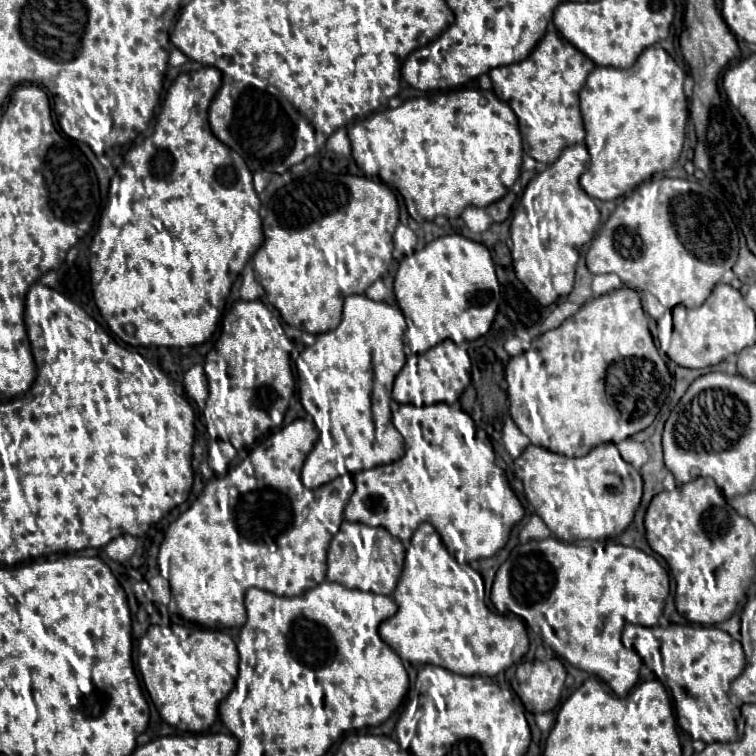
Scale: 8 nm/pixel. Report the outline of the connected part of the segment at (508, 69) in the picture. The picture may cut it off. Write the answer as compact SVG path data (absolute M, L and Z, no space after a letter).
M548 31L532 51L532 57L490 71L494 93L498 99L514 107L518 115L526 155L540 163L552 165L564 147L584 141L579 93L594 67L596 65L560 33Z

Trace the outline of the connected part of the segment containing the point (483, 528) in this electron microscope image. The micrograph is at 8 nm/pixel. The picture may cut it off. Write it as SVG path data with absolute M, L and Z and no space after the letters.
M434 403L421 407L398 405L392 421L404 438L404 457L394 463L354 475L356 491L352 493L344 509L344 519L370 527L384 527L390 531L390 535L402 541L410 541L416 527L428 521L436 527L446 549L450 555L454 555L458 563L492 557L498 549L506 545L514 523L524 517L524 507L514 495L504 471L496 465L496 457L487 433L457 404Z

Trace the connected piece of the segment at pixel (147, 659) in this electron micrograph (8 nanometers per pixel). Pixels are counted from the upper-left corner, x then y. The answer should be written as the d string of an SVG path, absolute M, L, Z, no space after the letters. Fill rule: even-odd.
M177 624L150 625L146 635L138 644L137 668L146 691L154 701L162 719L171 726L178 727L180 731L202 733L216 721L220 699L224 699L234 687L234 681L238 675L238 651L236 643L232 641L228 632L197 627L191 629Z

